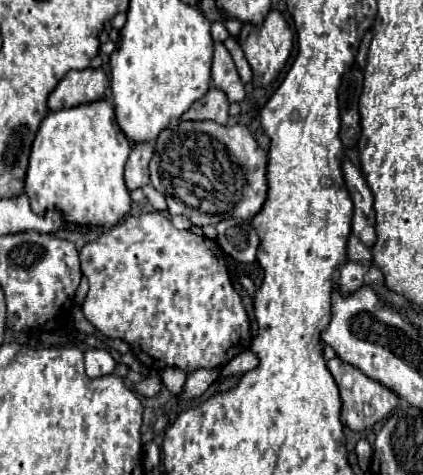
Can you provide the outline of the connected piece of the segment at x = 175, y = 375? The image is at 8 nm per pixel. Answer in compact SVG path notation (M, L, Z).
M165 368L163 372L159 372L159 378L161 382L165 384L165 388L173 394L179 394L183 390L183 384L185 384L185 378L187 374L179 368Z

